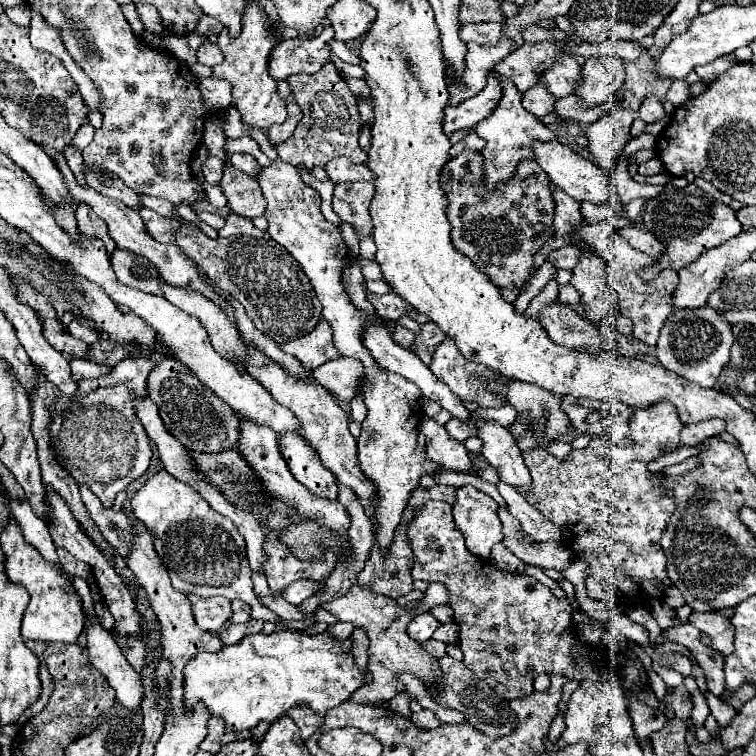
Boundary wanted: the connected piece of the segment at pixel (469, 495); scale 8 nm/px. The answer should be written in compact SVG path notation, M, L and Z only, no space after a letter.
M463 486L457 490L453 518L465 536L467 550L477 558L485 560L491 554L491 548L503 538L497 502L473 486Z

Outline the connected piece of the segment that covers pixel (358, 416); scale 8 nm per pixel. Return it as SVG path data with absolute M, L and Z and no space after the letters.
M357 396L351 400L351 418L355 422L363 422L367 416L367 408L365 408L365 402L363 402L363 396Z

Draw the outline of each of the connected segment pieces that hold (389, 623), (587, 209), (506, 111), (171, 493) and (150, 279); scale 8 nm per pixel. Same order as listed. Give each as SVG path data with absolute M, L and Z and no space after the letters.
M353 582L347 594L333 598L327 604L321 604L327 612L335 614L341 622L351 622L357 628L363 628L369 638L369 666L367 670L373 674L373 682L369 686L361 686L353 692L349 702L355 704L377 704L381 700L391 700L399 690L405 690L405 686L397 680L395 674L411 672L415 674L423 684L431 684L439 680L439 666L435 664L435 658L427 654L419 642L407 636L407 624L415 616L413 610L395 608L395 602L383 594L375 594L369 586L359 586L359 582Z
M589 202L581 204L581 214L583 214L583 218L585 218L589 224L599 224L599 222L603 222L603 220L607 220L607 218L613 216L609 206L593 206L593 204L589 204Z
M495 74L495 78L499 78L501 82L501 90L503 96L499 100L499 104L495 106L495 110L491 112L491 116L487 116L483 122L477 124L477 134L487 142L487 146L483 148L483 158L485 158L485 184L489 188L495 188L499 182L505 182L507 178L511 178L511 174L515 172L517 162L521 160L533 160L533 144L537 141L545 142L557 140L556 135L544 125L539 118L535 118L533 114L529 114L523 106L521 106L521 98L523 94L513 86L513 82L501 74Z
M161 470L151 476L131 500L135 518L145 522L155 538L155 550L165 564L173 588L183 594L241 598L251 606L251 618L271 622L277 630L289 630L287 622L267 610L253 594L251 570L245 554L245 540L235 524L217 514L195 488L179 482L169 472Z
M115 248L109 260L121 284L129 288L137 288L147 294L159 294L159 282L157 282L159 272L155 264L147 262L143 256L131 254L129 250L121 250L121 248Z

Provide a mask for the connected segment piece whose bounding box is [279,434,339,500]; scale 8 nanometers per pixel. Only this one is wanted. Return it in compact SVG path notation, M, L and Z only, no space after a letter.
M283 434L279 438L279 450L295 478L315 496L337 500L339 488L337 478L319 462L319 456L315 450L311 450L311 444L297 434Z

